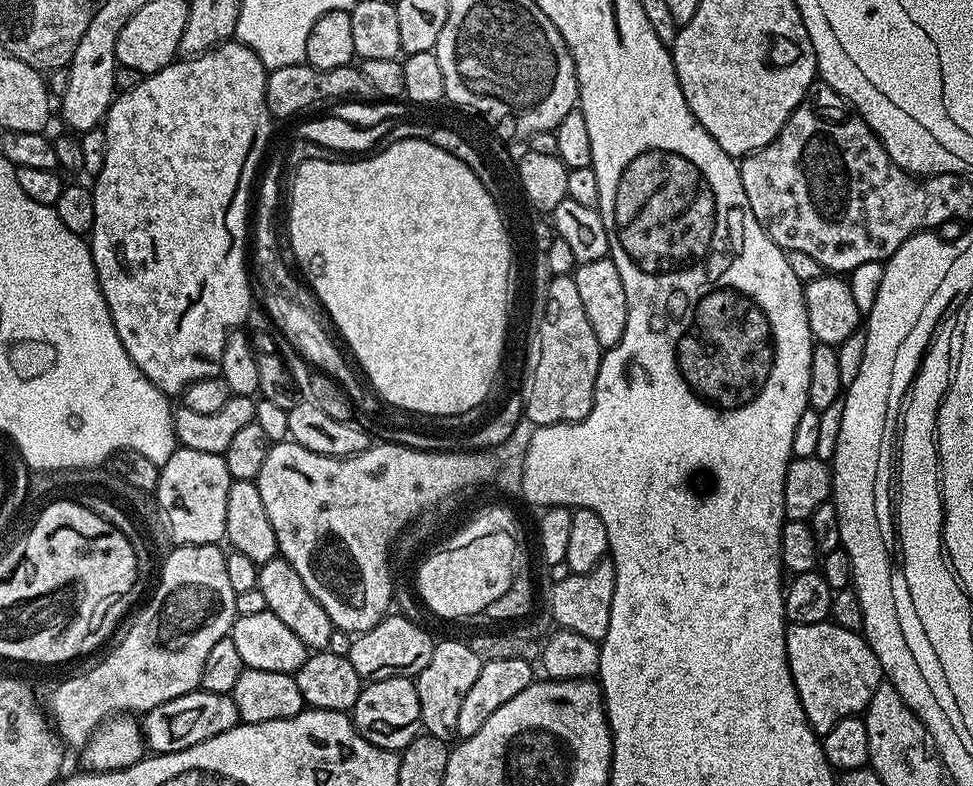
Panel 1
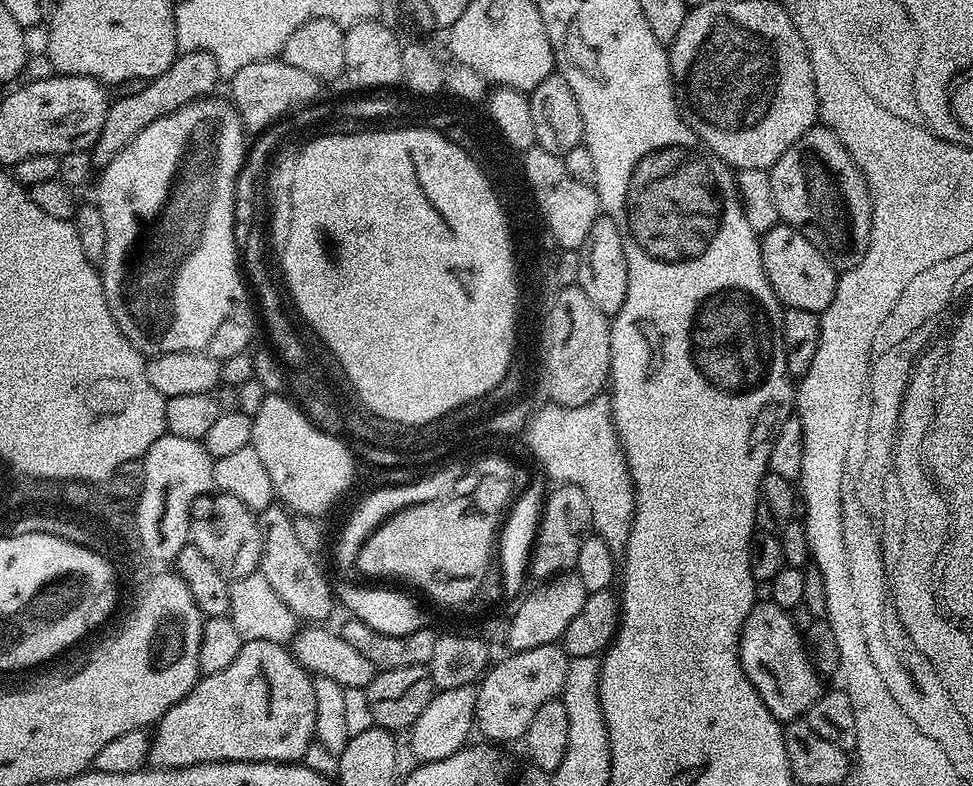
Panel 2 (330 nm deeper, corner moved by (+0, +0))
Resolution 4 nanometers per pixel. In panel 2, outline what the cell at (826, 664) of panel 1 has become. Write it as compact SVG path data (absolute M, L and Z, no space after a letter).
M771 599L757 600L750 614L746 614L746 622L740 635L740 665L746 678L750 678L754 690L758 690L758 698L762 698L766 710L770 710L776 720L787 722L801 719L820 697L822 677L806 654L803 635L794 626L787 611L778 607Z

